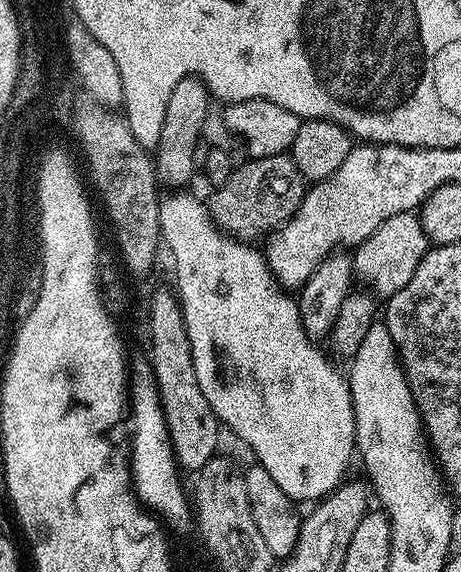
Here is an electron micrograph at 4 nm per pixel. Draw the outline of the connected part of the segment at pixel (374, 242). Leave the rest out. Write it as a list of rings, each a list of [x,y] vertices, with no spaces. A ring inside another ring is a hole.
[[[416,212],[391,215],[387,223],[380,225],[365,242],[356,246],[352,254],[356,280],[360,284],[362,281],[365,284],[362,286],[368,287],[378,298],[394,297],[399,291],[403,291],[403,287],[407,287],[407,283],[411,283],[415,267],[419,267],[430,248],[429,236],[425,233],[421,218]]]

